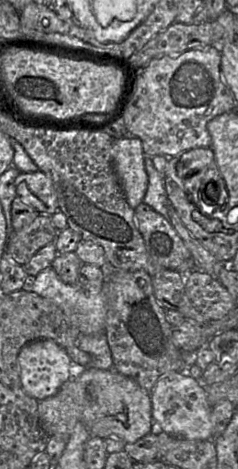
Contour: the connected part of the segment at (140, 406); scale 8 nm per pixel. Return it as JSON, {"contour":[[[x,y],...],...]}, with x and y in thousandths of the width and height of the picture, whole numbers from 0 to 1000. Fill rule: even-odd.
{"contour":[[[361,785],[324,802],[294,804],[248,834],[160,859],[172,910],[197,928],[286,934],[311,908],[340,900],[391,932],[483,932],[525,945],[563,945],[639,923],[639,868],[630,840],[567,810],[483,787]],[[496,883],[534,885],[534,906],[496,896]]]}

